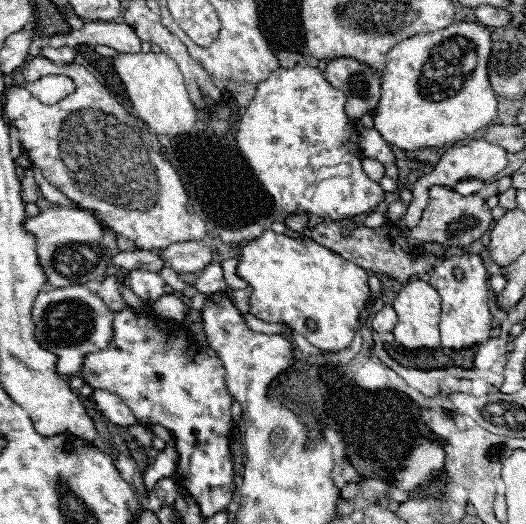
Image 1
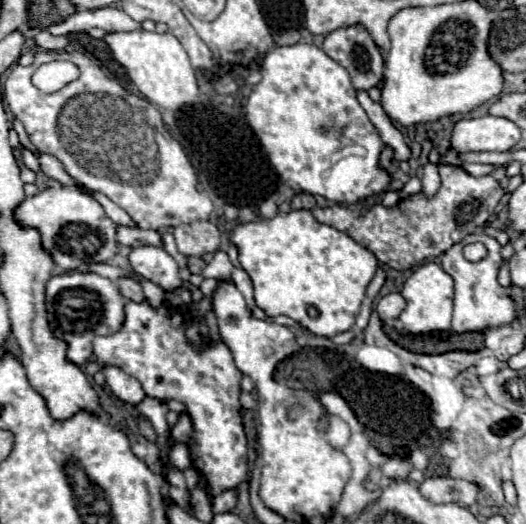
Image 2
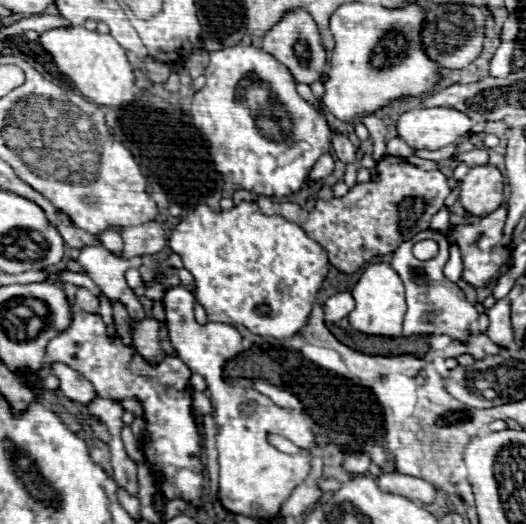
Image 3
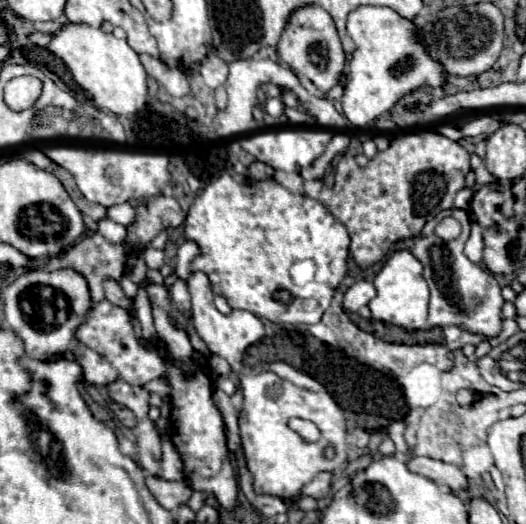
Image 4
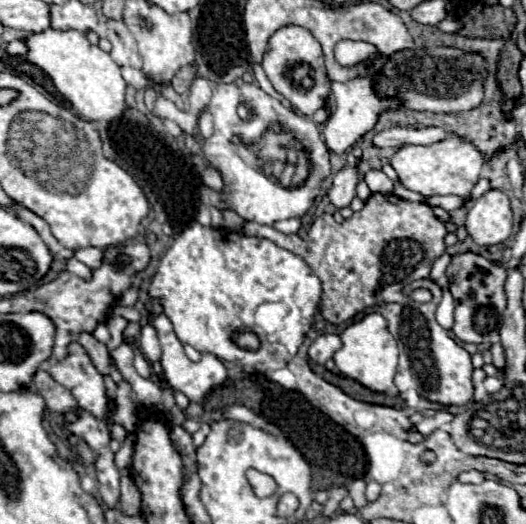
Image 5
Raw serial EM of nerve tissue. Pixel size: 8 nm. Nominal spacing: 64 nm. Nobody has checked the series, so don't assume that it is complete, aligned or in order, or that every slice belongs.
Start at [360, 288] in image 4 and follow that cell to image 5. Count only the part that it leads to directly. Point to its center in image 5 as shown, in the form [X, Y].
[322, 348]

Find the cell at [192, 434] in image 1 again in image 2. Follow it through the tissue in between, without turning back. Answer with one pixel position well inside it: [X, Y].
[152, 346]

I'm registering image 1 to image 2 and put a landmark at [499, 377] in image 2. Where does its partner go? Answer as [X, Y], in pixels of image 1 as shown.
[484, 404]

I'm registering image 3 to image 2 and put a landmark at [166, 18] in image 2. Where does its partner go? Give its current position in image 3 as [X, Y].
[112, 20]

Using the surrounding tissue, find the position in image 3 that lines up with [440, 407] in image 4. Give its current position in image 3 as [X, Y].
[411, 428]

